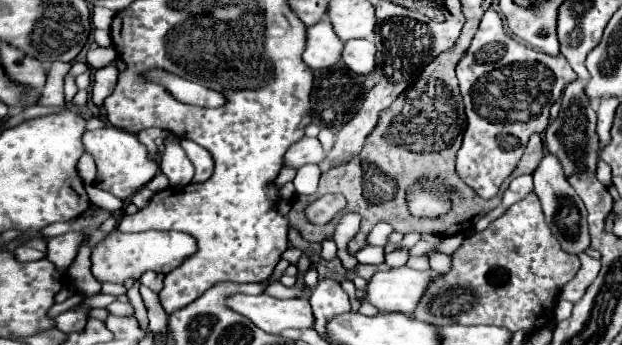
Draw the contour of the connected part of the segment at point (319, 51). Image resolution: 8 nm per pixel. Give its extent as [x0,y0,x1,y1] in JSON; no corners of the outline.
[302,19,344,69]

